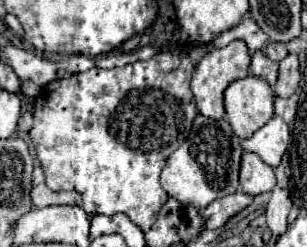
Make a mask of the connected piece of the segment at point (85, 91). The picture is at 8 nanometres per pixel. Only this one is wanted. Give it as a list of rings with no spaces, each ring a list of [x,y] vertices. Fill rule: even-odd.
[[[165,49],[149,61],[137,61],[115,69],[93,67],[85,73],[75,73],[45,85],[35,99],[29,135],[45,171],[47,187],[53,191],[75,189],[83,195],[83,209],[87,213],[125,213],[137,227],[149,231],[169,197],[159,183],[159,173],[167,157],[187,139],[197,115],[195,99],[189,89],[193,69],[195,65],[189,55]]]

